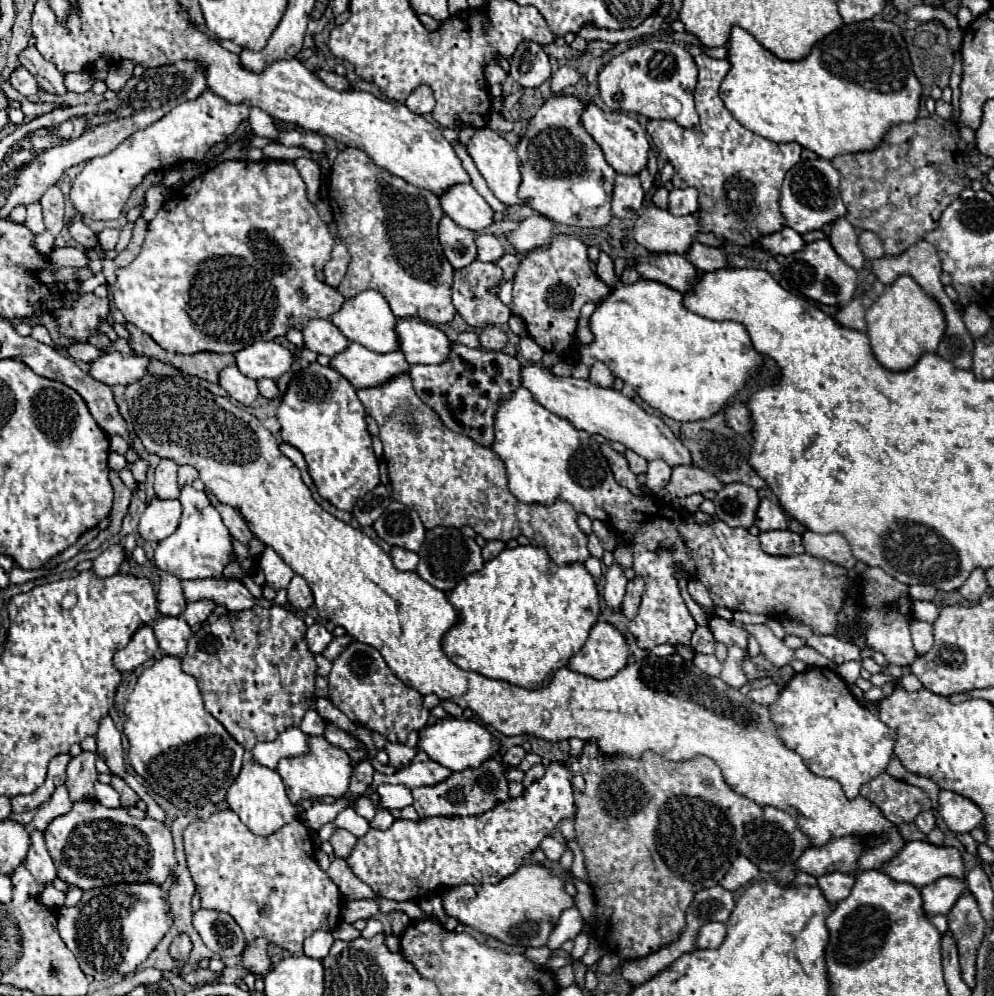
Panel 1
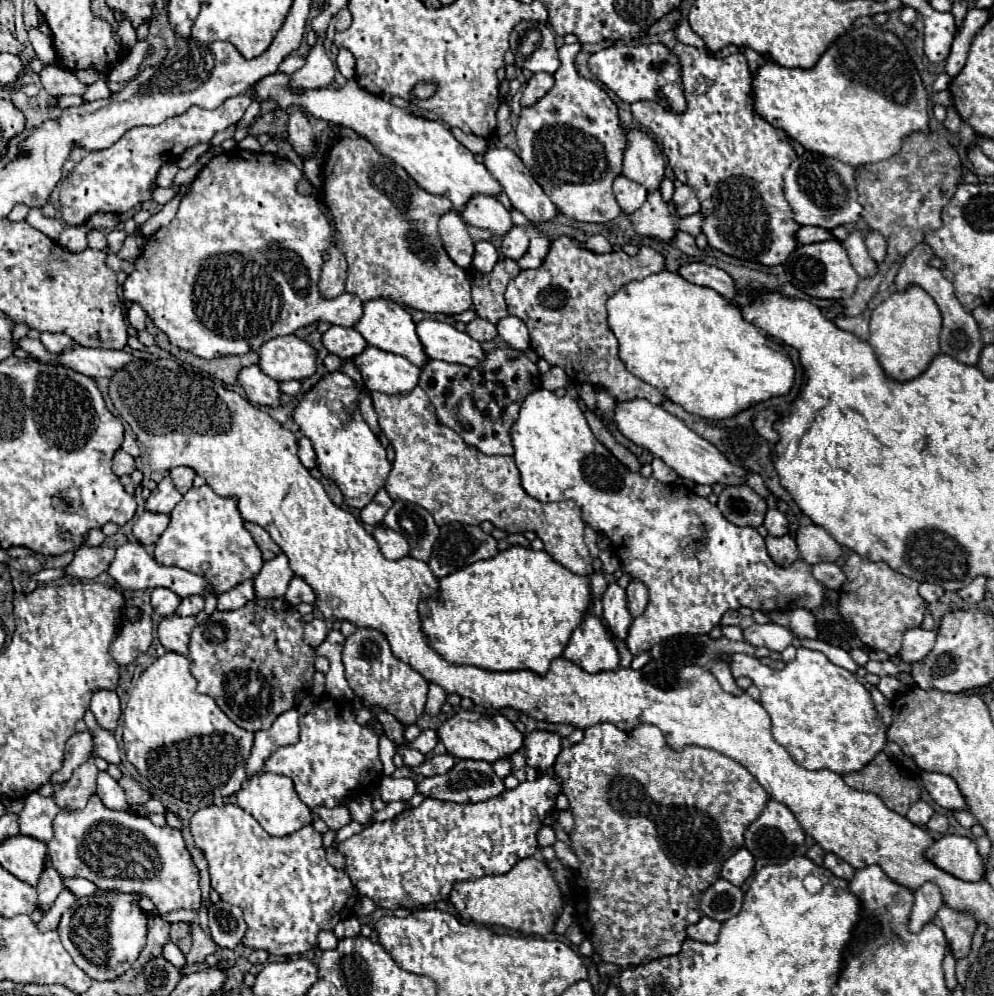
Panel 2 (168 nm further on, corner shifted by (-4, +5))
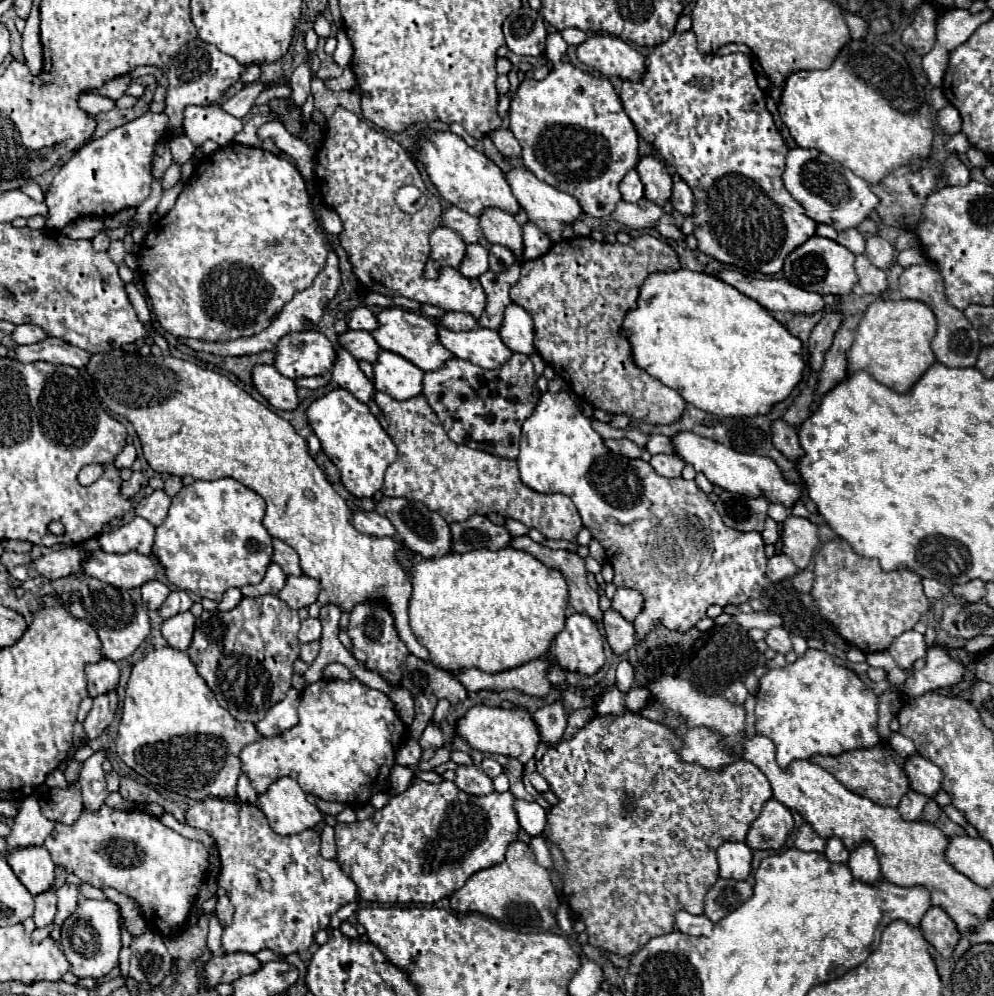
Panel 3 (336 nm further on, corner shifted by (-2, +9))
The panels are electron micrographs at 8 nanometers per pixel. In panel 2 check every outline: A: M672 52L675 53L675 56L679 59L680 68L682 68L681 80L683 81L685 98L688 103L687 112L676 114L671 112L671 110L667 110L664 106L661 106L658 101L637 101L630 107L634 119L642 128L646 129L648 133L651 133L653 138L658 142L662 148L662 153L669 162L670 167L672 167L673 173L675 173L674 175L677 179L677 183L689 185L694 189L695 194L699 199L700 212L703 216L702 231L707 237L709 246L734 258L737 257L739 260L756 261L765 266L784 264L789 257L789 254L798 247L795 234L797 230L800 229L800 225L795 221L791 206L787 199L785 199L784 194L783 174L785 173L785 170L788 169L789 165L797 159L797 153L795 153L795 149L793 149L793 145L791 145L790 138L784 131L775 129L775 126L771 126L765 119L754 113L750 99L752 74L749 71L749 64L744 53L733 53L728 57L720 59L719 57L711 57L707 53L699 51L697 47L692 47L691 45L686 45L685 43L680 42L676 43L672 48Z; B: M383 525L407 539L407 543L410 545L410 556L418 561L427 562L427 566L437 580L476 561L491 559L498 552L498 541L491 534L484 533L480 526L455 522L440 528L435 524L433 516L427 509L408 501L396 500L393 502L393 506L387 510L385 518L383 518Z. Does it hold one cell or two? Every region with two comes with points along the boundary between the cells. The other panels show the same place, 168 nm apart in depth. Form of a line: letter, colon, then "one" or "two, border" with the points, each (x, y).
A: one
B: two, border (440, 528), (438, 536), (434, 540), (428, 562)

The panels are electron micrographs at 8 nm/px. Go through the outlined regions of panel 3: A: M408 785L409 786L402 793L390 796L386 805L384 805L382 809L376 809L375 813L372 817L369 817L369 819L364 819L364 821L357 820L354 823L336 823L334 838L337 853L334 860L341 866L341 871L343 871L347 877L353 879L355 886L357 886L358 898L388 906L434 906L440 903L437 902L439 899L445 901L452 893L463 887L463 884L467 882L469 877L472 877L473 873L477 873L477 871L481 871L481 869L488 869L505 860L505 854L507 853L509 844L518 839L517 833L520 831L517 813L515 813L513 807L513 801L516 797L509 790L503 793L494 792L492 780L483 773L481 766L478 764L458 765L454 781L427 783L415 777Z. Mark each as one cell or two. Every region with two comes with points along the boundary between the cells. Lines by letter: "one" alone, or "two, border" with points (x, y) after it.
A: two, border (454, 781), (459, 788), (468, 794), (481, 795), (493, 792)

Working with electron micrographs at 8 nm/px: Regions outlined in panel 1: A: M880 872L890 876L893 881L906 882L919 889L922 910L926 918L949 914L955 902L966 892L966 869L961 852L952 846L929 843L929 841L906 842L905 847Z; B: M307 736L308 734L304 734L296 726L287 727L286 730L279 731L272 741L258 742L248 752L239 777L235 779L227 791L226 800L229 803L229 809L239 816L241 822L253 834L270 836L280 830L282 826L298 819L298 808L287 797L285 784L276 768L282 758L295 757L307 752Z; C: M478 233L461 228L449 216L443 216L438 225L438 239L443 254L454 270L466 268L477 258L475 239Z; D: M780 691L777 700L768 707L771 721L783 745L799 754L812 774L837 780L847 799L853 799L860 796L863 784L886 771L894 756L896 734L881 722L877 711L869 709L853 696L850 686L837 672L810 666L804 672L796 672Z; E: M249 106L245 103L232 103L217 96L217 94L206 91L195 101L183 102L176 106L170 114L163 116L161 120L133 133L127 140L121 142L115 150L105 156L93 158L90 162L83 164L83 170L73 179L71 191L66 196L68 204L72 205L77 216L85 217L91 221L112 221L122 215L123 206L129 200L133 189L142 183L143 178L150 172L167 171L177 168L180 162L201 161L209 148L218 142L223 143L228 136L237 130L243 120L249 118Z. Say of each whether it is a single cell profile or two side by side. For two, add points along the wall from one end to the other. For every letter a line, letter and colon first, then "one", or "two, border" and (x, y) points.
A: two, border (963, 880), (957, 877), (944, 876), (918, 888)
B: two, border (248, 757), (261, 765), (275, 770)
C: one
D: one
E: one

